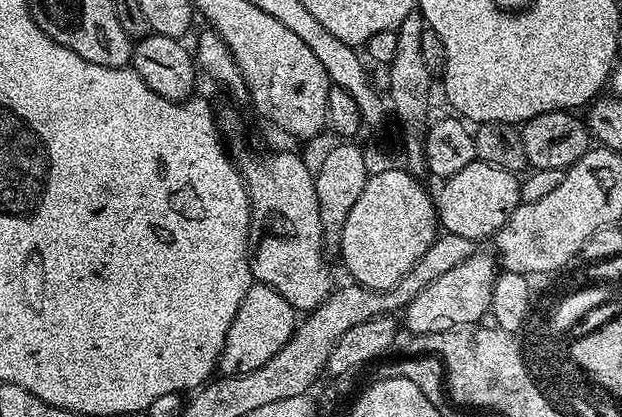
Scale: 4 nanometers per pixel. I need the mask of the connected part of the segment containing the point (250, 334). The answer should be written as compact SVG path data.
M253 284L237 307L233 323L229 323L229 331L219 356L218 372L224 377L240 377L257 371L257 367L265 367L265 363L269 363L269 359L273 359L273 355L277 355L277 351L289 343L296 324L297 310L288 301L281 299L273 287Z

